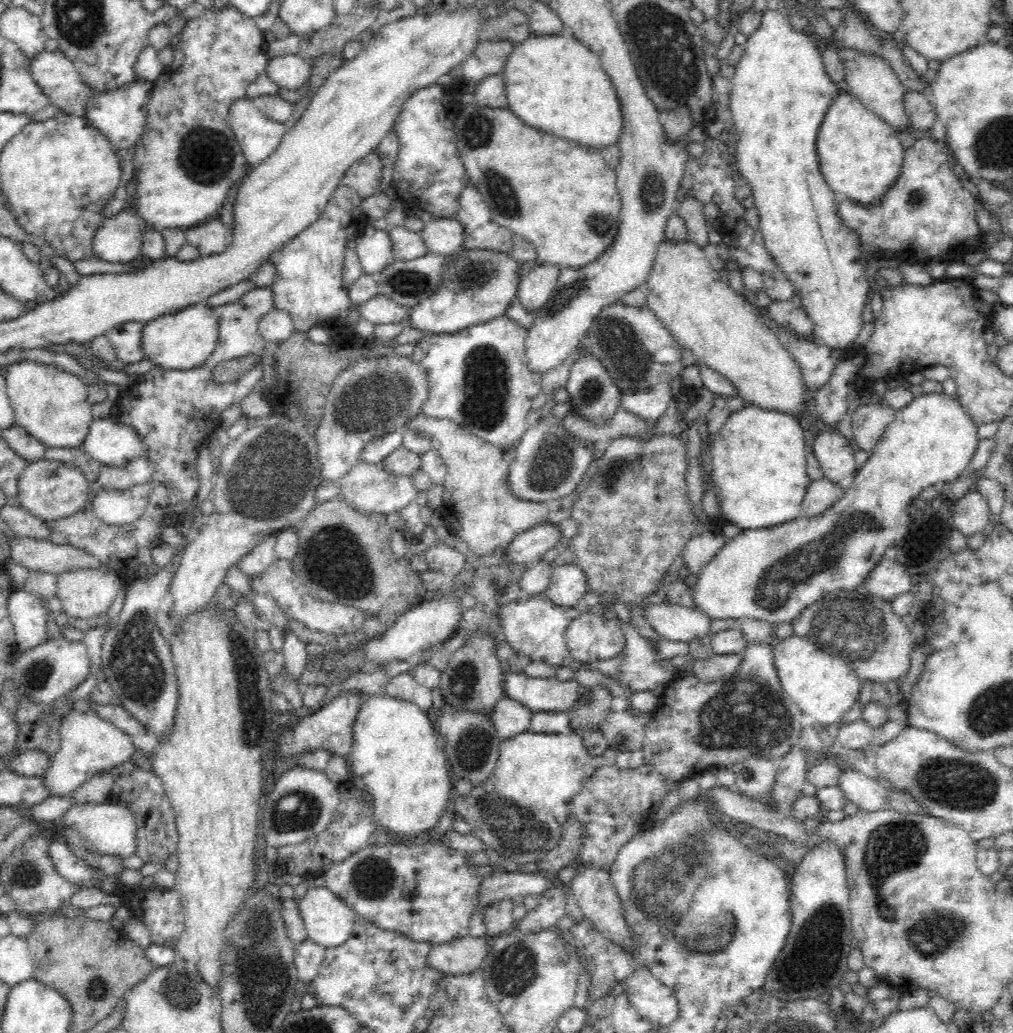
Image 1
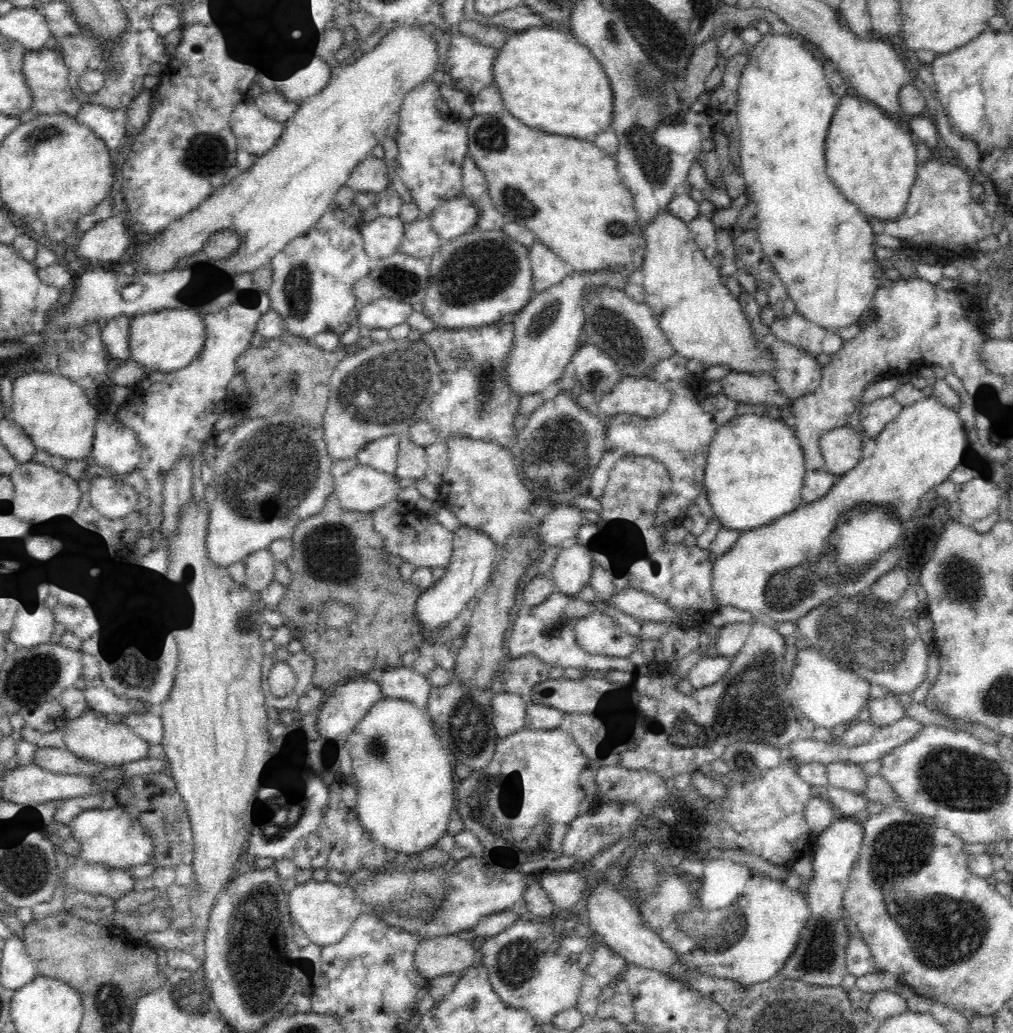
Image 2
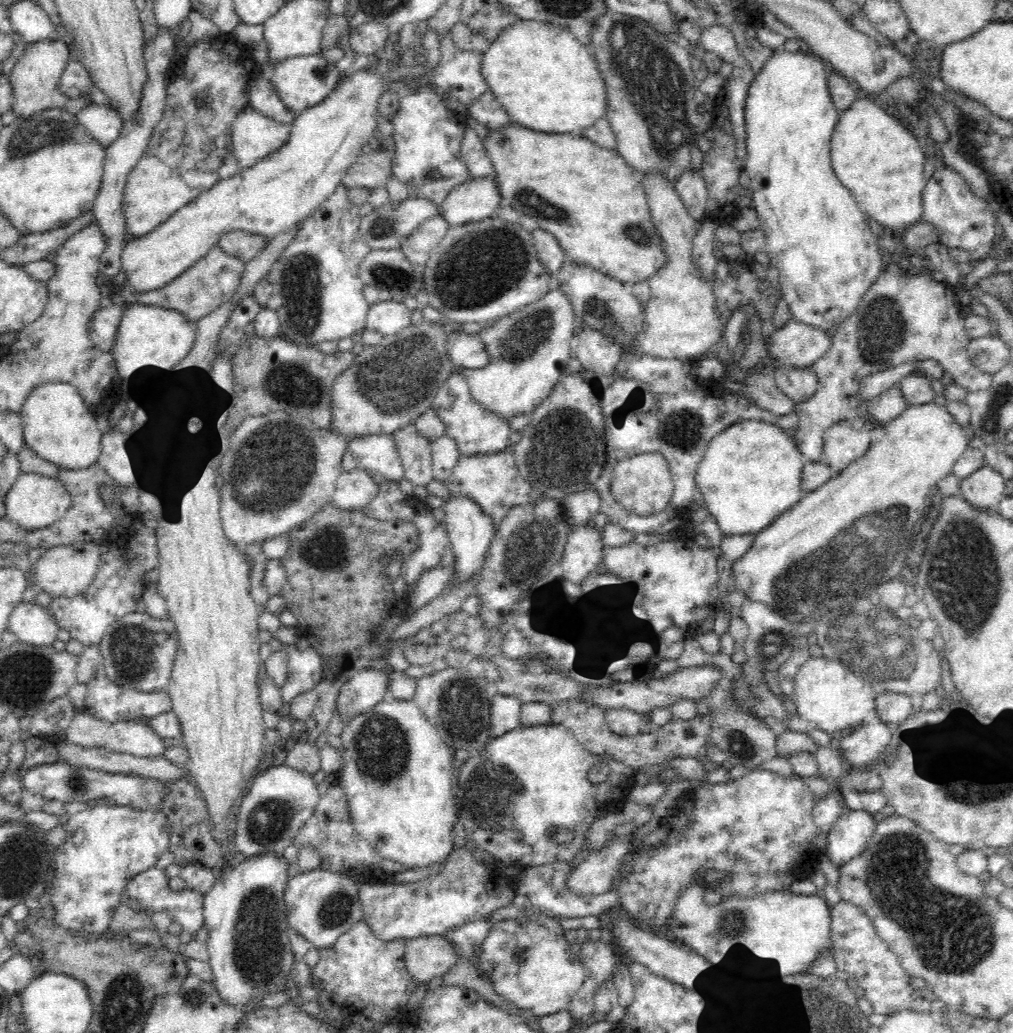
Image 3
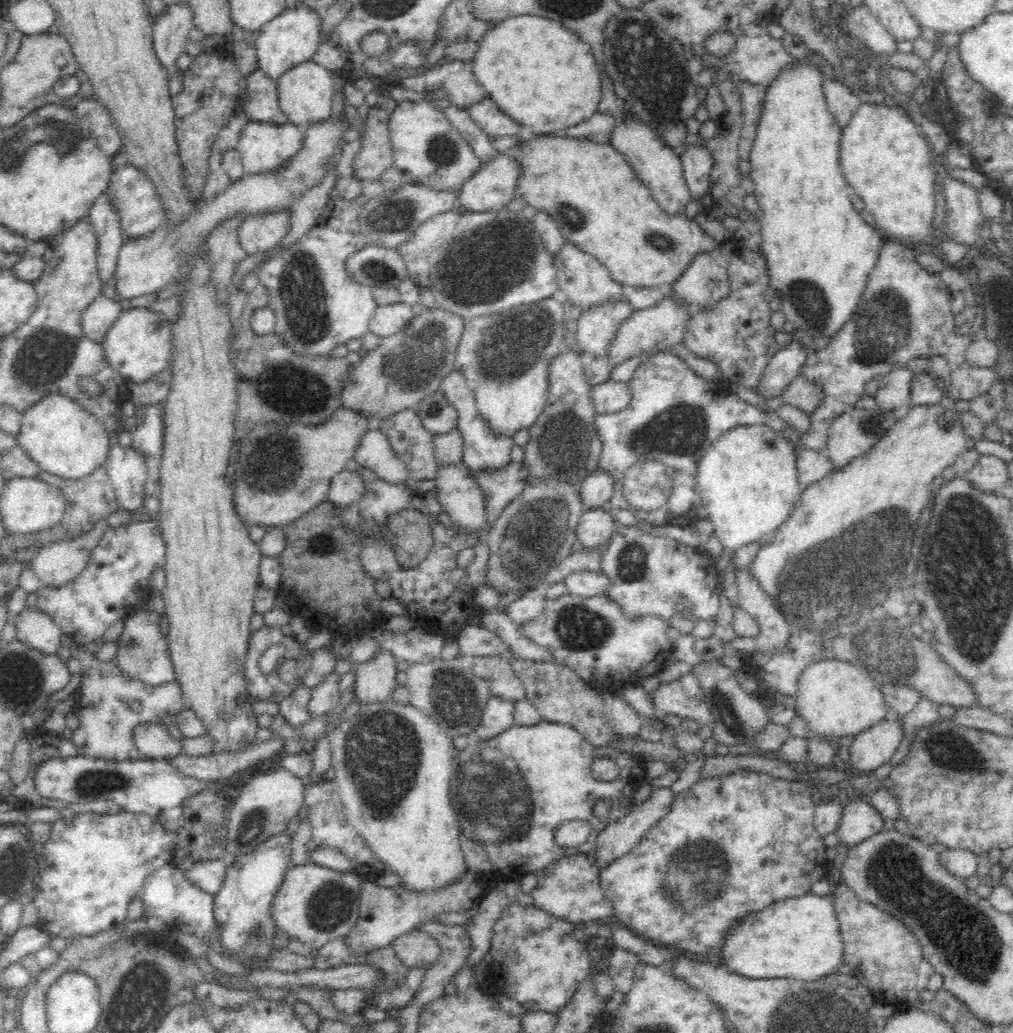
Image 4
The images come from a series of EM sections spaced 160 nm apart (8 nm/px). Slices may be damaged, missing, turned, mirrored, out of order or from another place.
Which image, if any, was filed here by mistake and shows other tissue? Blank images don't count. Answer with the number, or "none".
none

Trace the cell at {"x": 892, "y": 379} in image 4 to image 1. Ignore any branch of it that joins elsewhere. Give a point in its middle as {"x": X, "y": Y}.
{"x": 869, "y": 421}

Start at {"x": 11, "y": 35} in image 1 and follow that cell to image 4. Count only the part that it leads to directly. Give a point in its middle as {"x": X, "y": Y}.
{"x": 33, "y": 13}

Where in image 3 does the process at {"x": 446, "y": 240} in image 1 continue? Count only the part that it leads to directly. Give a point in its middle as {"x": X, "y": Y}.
{"x": 477, "y": 199}

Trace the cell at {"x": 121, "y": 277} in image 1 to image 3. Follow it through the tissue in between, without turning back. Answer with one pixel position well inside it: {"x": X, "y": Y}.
{"x": 279, "y": 192}

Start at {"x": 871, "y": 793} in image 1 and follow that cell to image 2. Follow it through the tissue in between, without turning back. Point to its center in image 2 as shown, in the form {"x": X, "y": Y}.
{"x": 849, "y": 777}

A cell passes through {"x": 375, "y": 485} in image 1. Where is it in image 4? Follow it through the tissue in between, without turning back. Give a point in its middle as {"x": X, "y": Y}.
{"x": 346, "y": 487}

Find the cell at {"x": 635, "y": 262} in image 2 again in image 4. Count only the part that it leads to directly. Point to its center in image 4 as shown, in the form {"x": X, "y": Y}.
{"x": 597, "y": 201}

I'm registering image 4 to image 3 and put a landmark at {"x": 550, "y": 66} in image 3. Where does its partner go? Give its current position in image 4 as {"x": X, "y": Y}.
{"x": 550, "y": 66}

